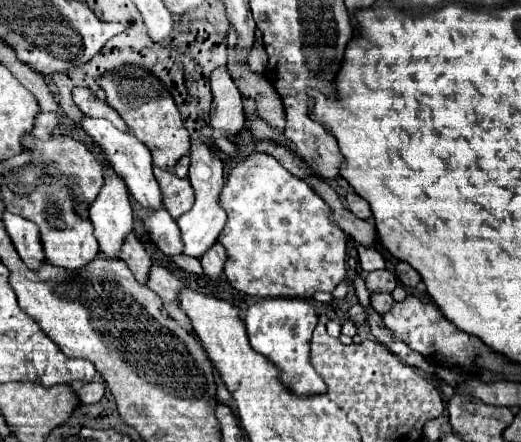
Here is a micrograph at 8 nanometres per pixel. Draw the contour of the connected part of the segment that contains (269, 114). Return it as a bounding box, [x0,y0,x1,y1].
[228,27,286,131]

